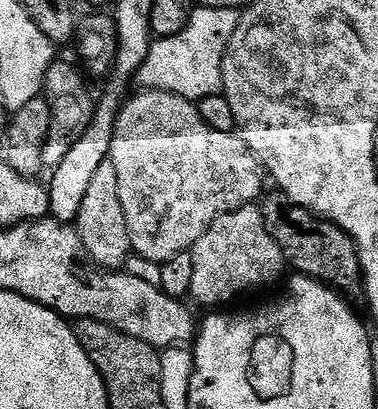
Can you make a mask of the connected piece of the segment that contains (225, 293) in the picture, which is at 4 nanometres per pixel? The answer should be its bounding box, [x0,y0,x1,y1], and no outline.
[190,204,287,307]

